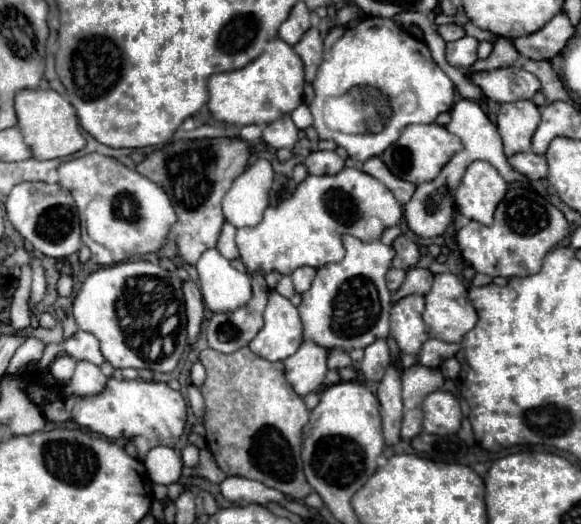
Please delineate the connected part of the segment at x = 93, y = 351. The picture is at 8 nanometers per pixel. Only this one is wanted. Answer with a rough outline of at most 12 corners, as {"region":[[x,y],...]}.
{"region":[[78,331],[60,344],[48,344],[38,366],[66,352],[96,366],[104,362],[92,334]]}

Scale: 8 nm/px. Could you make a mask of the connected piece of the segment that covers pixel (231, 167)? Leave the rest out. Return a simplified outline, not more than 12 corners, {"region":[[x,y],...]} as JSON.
{"region":[[236,138],[166,144],[136,166],[162,184],[184,264],[216,246],[246,170]]}

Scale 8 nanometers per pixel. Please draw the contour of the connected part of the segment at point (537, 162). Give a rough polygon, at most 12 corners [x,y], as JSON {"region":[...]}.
{"region":[[520,152],[510,164],[530,180],[548,176],[546,158],[534,152]]}

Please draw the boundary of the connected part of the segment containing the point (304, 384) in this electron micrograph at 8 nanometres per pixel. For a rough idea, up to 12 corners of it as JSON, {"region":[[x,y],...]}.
{"region":[[310,342],[284,360],[298,396],[320,390],[328,352]]}

